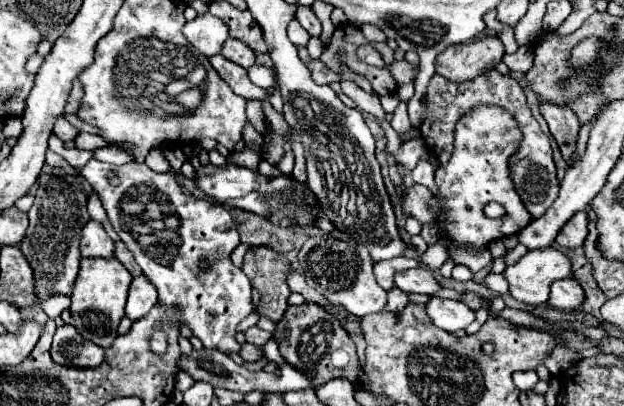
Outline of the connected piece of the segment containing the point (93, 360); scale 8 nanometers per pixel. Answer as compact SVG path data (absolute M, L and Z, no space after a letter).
M61 326L53 336L51 356L61 366L95 368L103 362L105 350L85 340L73 326Z

